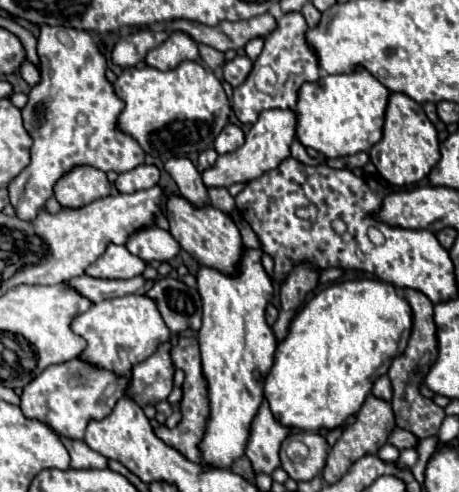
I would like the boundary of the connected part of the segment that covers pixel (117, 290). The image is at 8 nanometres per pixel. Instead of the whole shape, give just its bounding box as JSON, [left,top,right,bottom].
[70,274,146,302]

